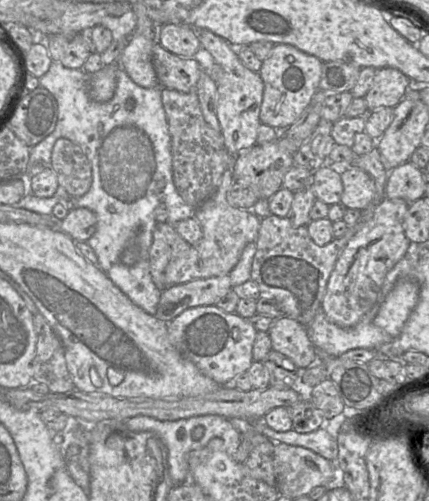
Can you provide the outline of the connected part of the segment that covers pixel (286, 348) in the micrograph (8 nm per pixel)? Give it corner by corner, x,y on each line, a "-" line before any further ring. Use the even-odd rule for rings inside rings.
283,316
271,325
272,349
289,358
298,369
306,369
318,361
318,351
312,344
307,327

